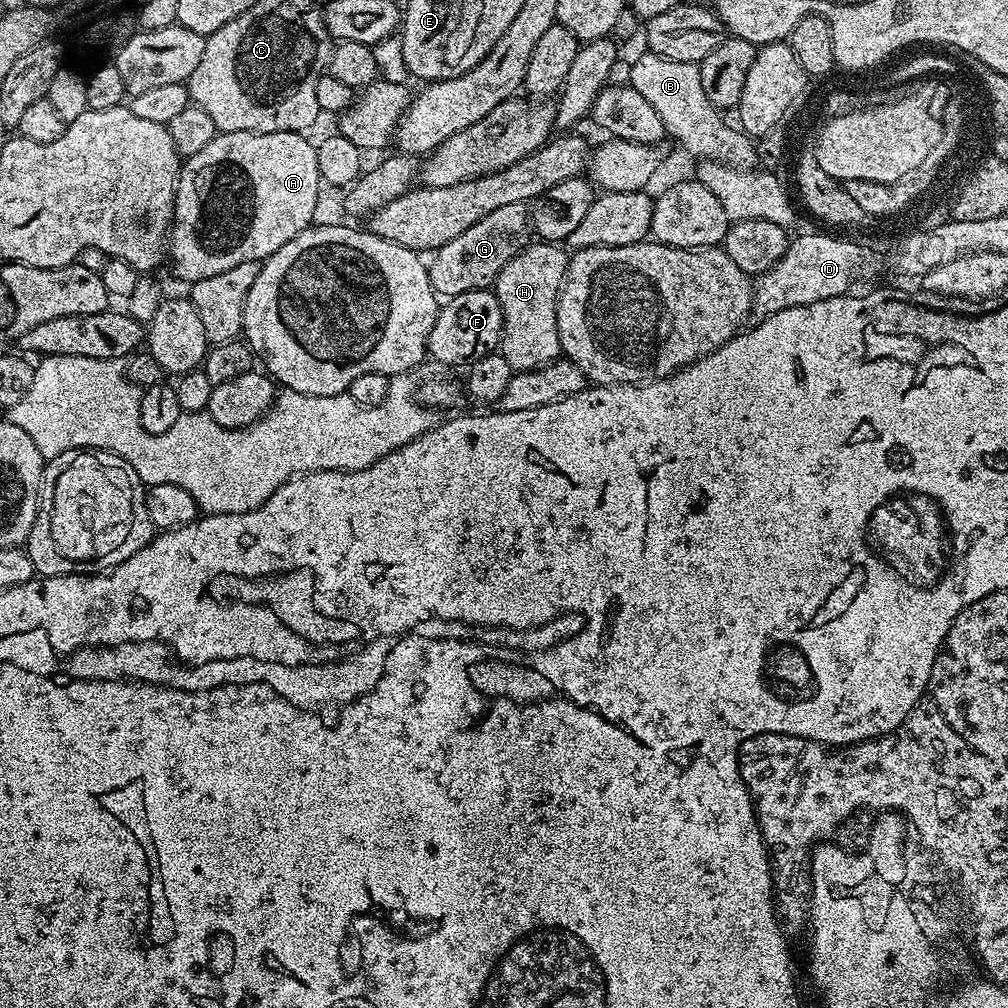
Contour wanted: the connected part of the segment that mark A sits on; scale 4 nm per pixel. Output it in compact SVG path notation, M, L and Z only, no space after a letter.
M222 132L198 154L187 157L176 183L176 214L170 233L170 264L185 285L222 274L242 262L265 261L290 238L313 223L322 181L318 174L316 144L299 132Z

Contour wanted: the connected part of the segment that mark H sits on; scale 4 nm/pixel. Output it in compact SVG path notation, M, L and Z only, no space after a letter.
M532 242L525 246L517 256L510 258L510 262L506 262L506 266L502 266L498 274L494 291L502 306L504 319L504 336L500 340L498 351L502 358L506 358L506 362L510 362L513 373L529 372L561 359L556 307L560 297L560 287L564 284L564 275L568 269L568 258L569 253L559 243Z

